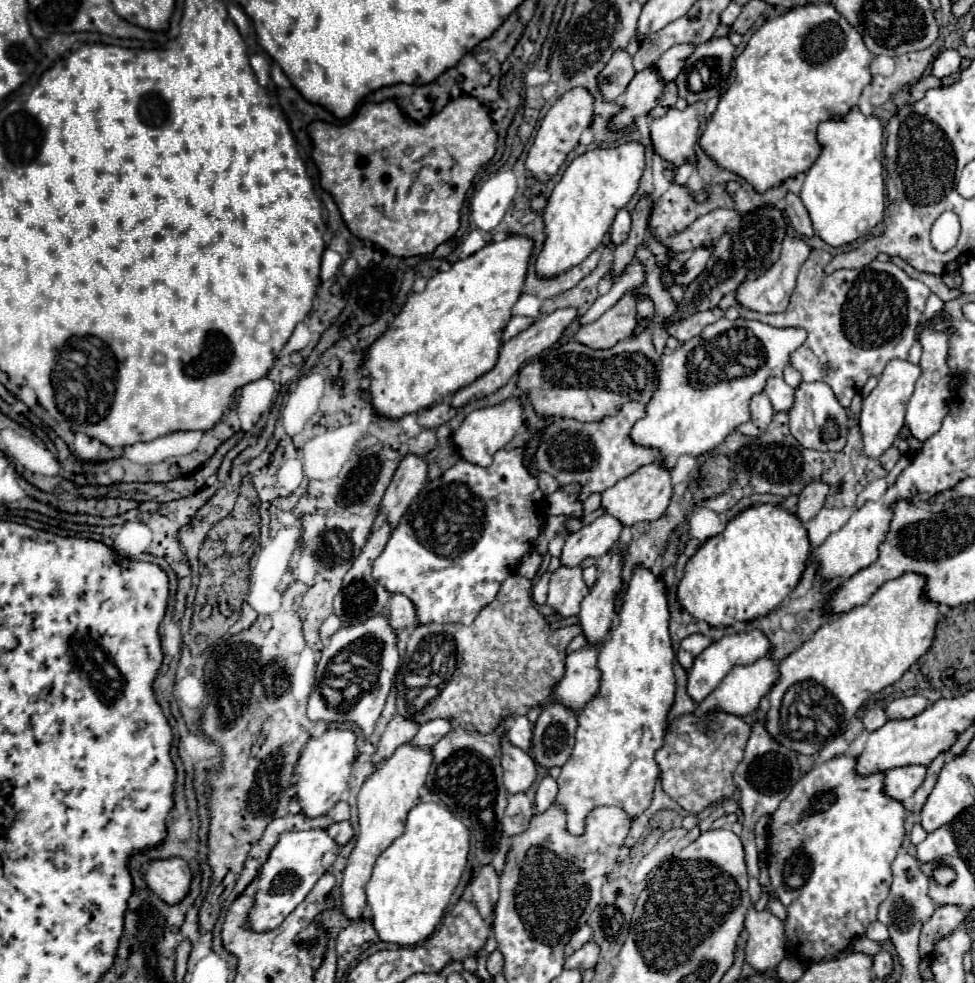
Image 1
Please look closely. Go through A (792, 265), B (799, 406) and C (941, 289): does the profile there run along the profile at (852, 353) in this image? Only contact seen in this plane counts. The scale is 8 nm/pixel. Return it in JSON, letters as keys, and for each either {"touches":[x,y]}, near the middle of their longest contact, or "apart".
{"A":{"touches":[789,298]},"B":{"touches":[829,387]},"C":{"touches":[913,277]}}

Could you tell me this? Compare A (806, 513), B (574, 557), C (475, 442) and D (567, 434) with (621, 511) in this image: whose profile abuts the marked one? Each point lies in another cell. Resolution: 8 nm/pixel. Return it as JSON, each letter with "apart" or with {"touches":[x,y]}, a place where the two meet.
{"A":"apart","B":{"touches":[617,519]},"C":"apart","D":{"touches":[630,473]}}

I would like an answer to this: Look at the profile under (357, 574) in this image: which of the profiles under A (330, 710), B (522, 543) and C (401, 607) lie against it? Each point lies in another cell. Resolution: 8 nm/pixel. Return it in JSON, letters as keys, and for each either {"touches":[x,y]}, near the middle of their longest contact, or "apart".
{"A":{"touches":[364,619]},"B":{"touches":[373,564]},"C":{"touches":[389,602]}}

